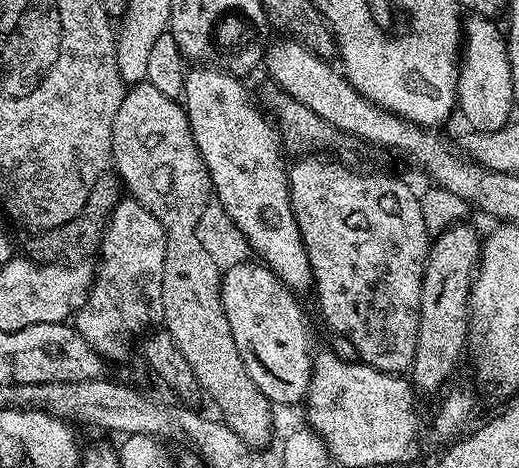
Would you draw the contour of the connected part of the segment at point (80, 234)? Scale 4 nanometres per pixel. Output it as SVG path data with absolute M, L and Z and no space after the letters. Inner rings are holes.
M104 176L93 184L93 192L89 192L89 200L85 200L85 208L73 220L61 224L52 230L35 232L27 242L26 257L33 262L57 262L60 264L83 264L88 261L90 254L94 255L103 240L107 230L107 219L111 217L113 208L121 197L121 182L118 177ZM120 190L120 191L119 191Z

